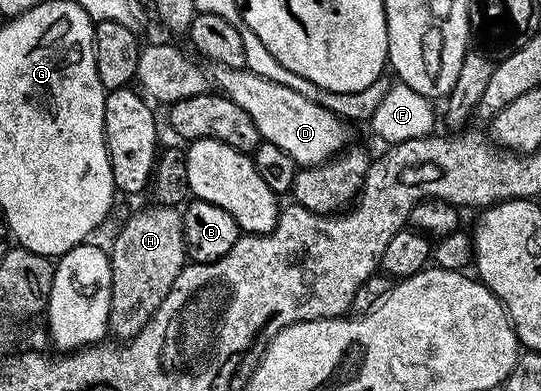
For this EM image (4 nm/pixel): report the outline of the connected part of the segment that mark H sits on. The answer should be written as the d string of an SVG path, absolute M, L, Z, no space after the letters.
M150 206L129 216L109 246L113 281L107 325L110 334L120 335L118 338L123 341L145 329L189 259L183 236L183 211L179 207Z

